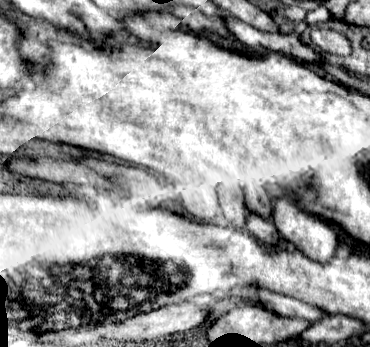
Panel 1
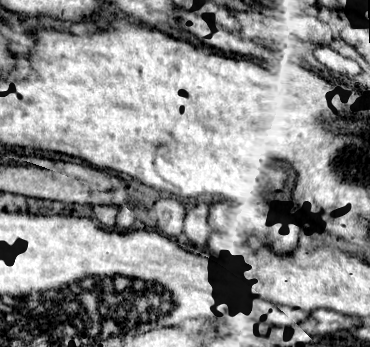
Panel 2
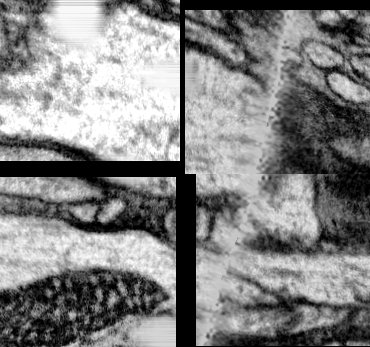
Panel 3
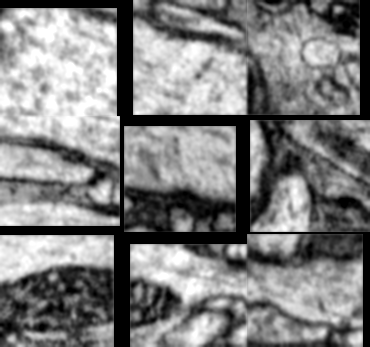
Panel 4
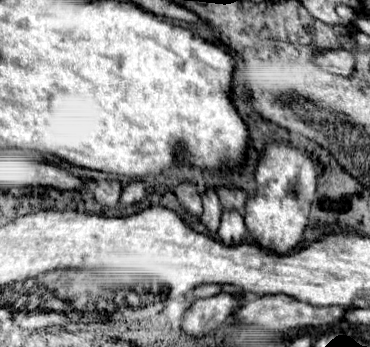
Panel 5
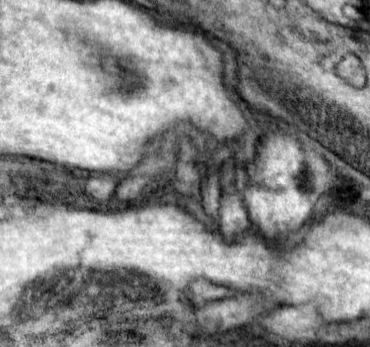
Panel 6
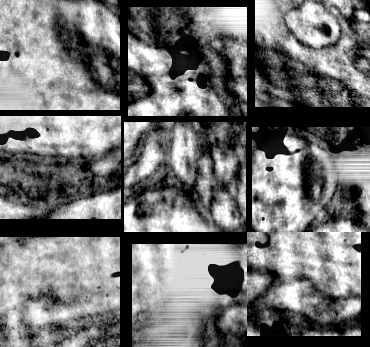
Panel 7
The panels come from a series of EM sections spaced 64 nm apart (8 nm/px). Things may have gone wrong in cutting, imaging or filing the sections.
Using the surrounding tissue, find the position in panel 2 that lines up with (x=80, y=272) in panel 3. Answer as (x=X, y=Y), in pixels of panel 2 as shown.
(x=96, y=276)

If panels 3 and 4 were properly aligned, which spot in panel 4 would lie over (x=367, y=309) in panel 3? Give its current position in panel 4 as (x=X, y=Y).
(x=336, y=332)

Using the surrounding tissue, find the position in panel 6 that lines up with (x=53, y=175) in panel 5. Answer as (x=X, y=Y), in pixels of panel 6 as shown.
(x=38, y=169)

